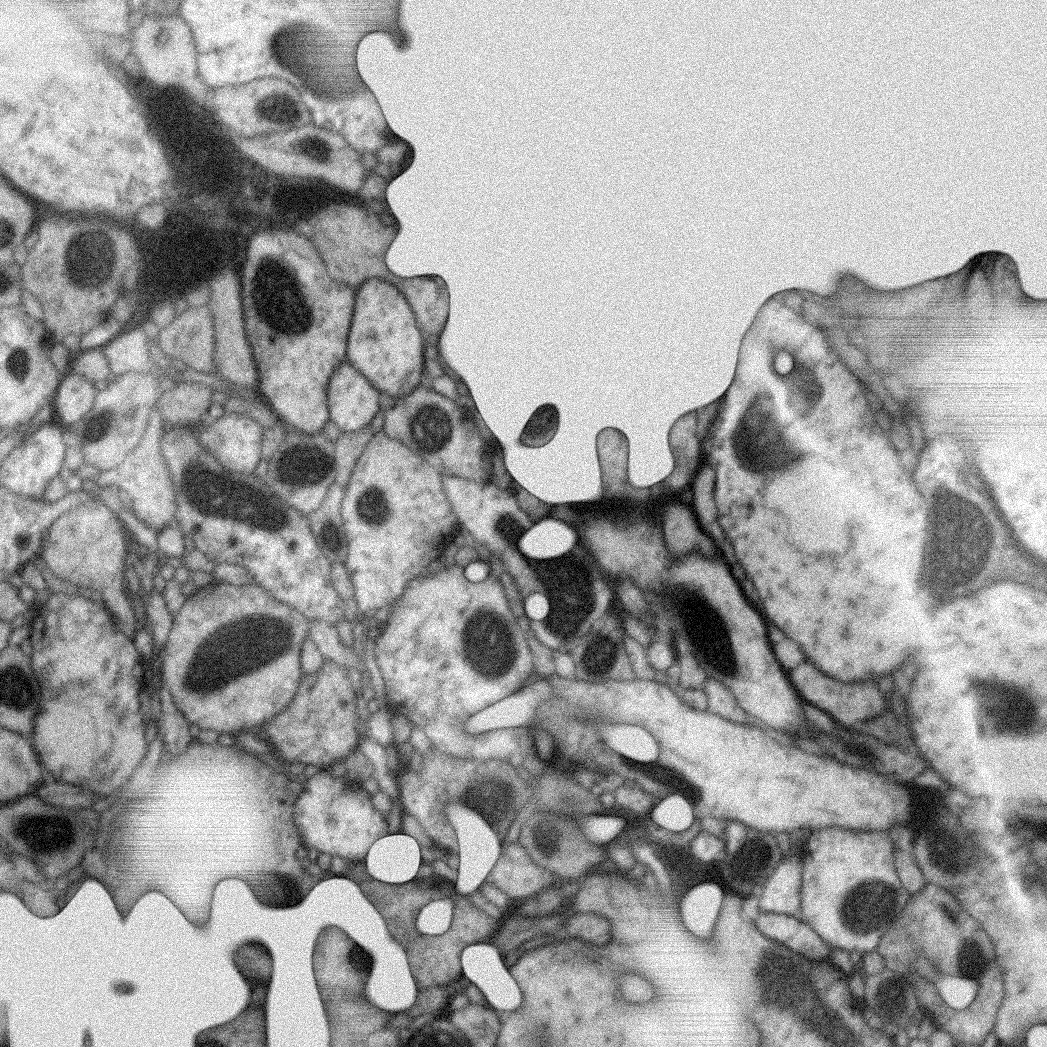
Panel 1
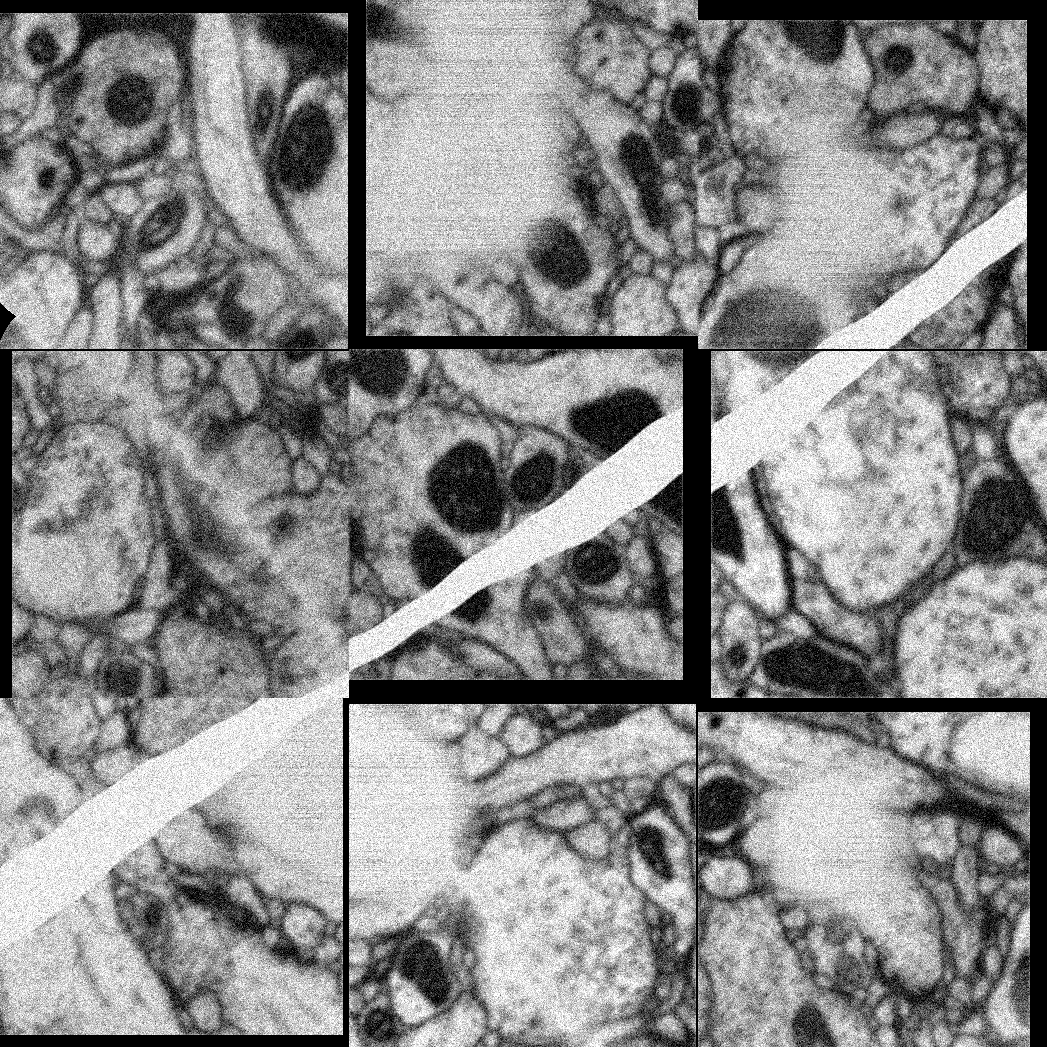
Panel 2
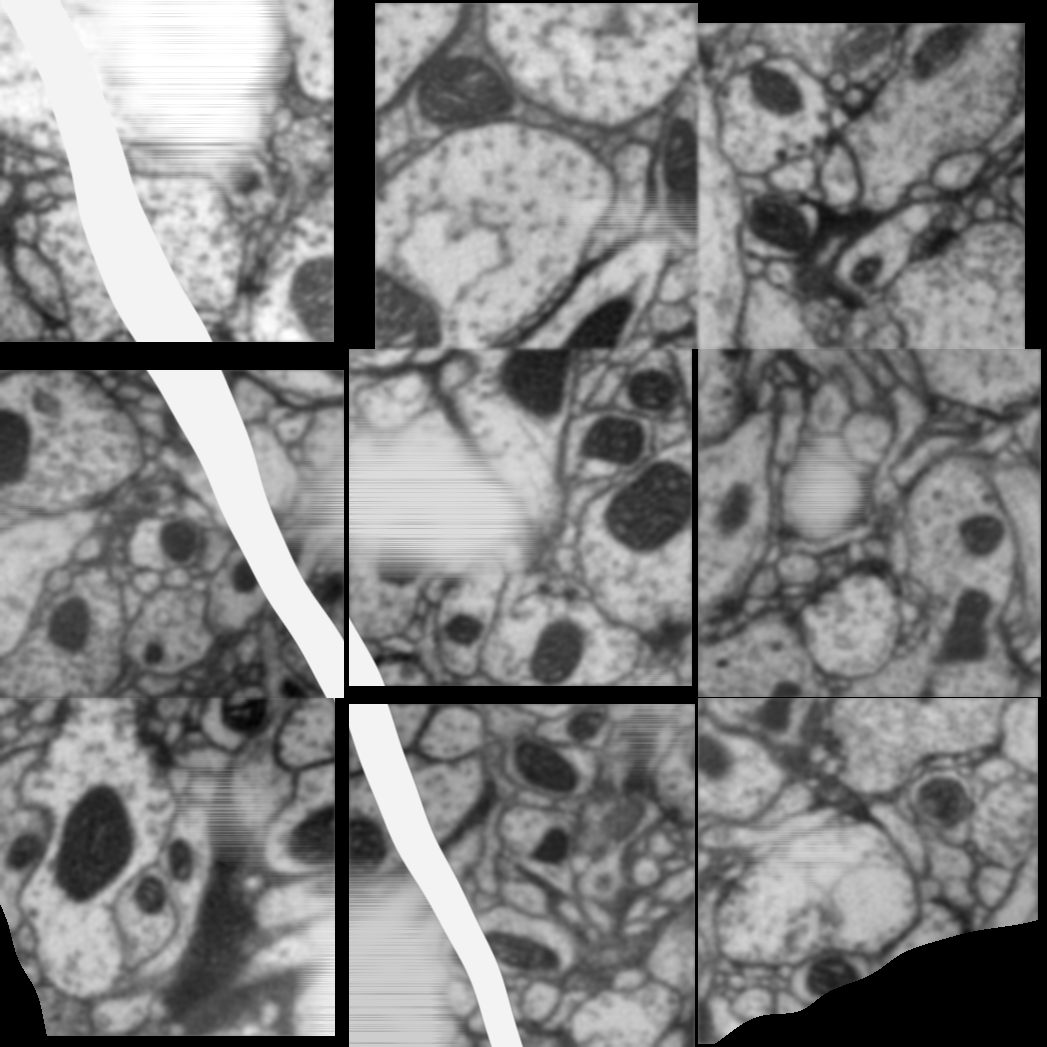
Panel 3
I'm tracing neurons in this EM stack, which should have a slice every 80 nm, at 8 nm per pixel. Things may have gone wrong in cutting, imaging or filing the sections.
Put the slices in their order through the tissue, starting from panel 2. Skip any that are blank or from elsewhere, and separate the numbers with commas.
2, 3, 1

